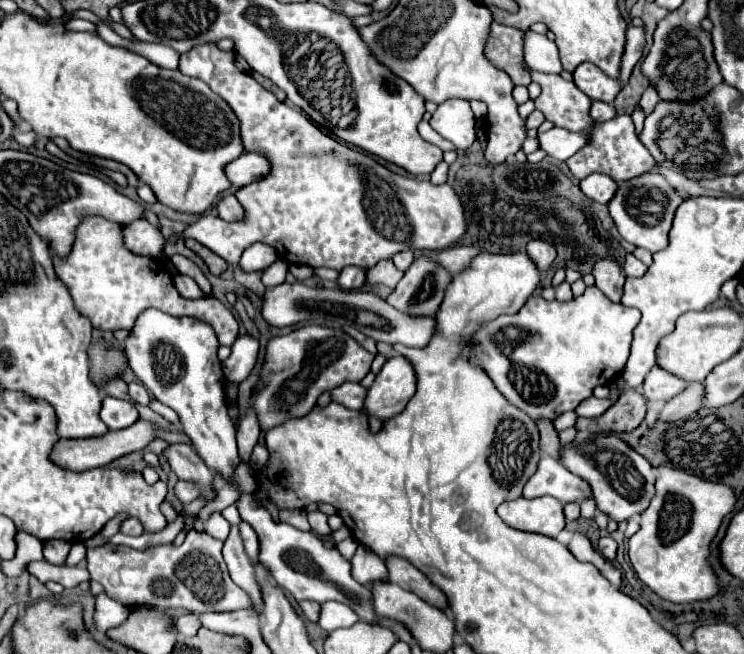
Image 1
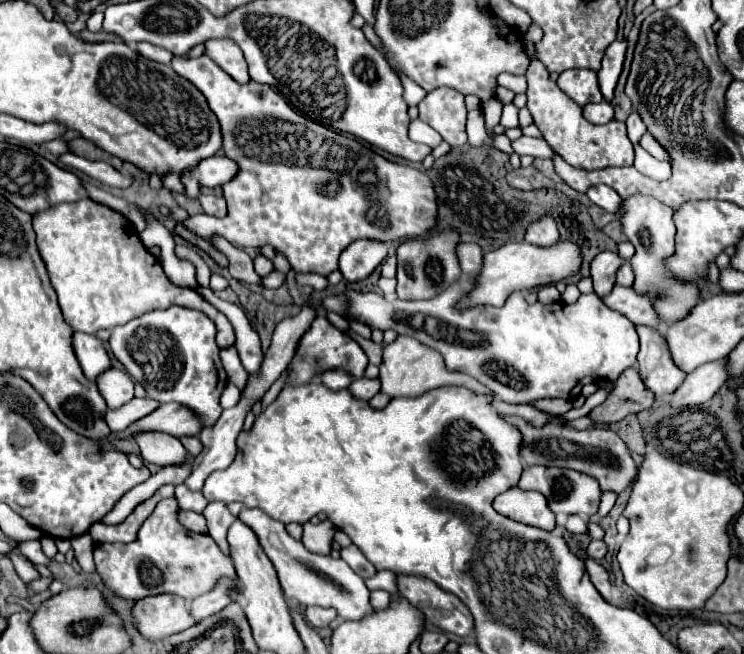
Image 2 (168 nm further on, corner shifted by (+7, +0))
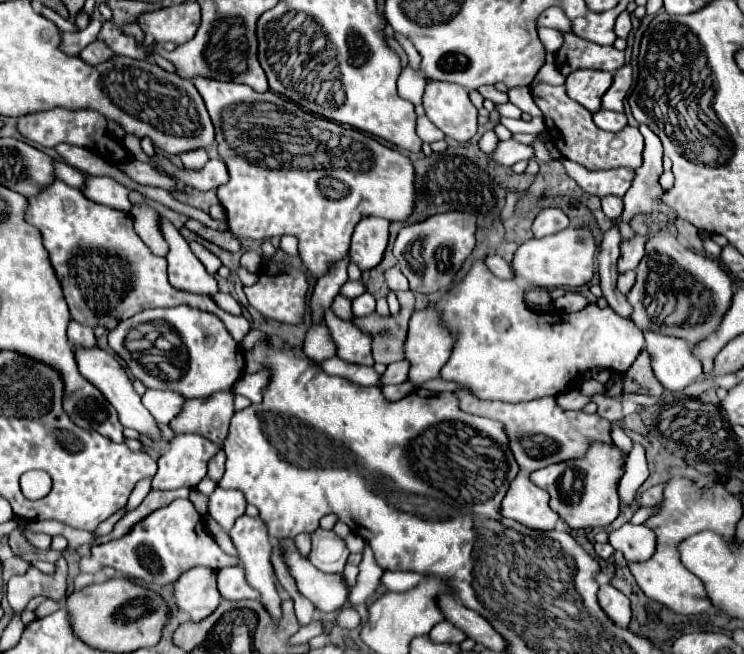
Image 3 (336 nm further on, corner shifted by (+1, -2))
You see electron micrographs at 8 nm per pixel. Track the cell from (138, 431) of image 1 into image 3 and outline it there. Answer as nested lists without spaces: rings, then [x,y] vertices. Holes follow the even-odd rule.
[[[222,391],[206,399],[188,399],[182,411],[170,421],[174,435],[198,433],[212,443],[222,445],[228,435],[228,425],[234,415],[234,393]]]

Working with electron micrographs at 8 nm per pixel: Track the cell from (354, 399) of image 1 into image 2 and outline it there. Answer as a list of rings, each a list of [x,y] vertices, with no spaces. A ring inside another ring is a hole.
[[[360,377],[360,379],[356,379],[356,381],[350,385],[350,391],[352,391],[354,397],[370,401],[370,399],[380,391],[380,377],[376,377],[376,379]]]

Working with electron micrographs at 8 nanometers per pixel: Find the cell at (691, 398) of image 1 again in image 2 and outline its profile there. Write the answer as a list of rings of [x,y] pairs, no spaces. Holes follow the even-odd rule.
[[[722,357],[712,363],[700,365],[696,371],[688,373],[684,383],[674,391],[670,405],[672,407],[694,407],[706,403],[728,379],[728,357]]]

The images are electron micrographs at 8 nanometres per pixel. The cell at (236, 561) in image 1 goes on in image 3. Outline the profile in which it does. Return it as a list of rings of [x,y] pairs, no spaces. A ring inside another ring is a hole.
[[[216,487],[216,491],[210,495],[208,515],[212,519],[216,519],[216,523],[224,531],[232,529],[234,521],[244,515],[244,509],[246,509],[246,499],[244,499],[244,495],[240,491]]]

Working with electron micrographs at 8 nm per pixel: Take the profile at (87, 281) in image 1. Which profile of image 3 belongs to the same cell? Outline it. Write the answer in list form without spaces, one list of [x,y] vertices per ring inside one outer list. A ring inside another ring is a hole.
[[[54,181],[54,187],[28,199],[26,221],[42,233],[44,247],[50,253],[58,279],[62,279],[64,297],[76,323],[88,327],[102,325],[110,331],[122,323],[122,319],[130,319],[138,311],[184,303],[220,317],[236,343],[240,343],[250,331],[250,323],[242,315],[234,317],[222,311],[212,297],[172,287],[166,275],[166,259],[156,257],[144,245],[134,231],[132,217],[124,211],[94,203],[86,199],[82,191],[72,189],[62,181]]]

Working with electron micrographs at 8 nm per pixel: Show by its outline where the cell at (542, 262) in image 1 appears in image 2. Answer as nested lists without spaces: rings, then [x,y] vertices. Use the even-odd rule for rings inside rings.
[[[542,215],[538,221],[530,223],[526,229],[526,241],[532,245],[540,245],[540,247],[548,247],[554,245],[560,239],[558,233],[558,225],[554,221],[552,215]]]

